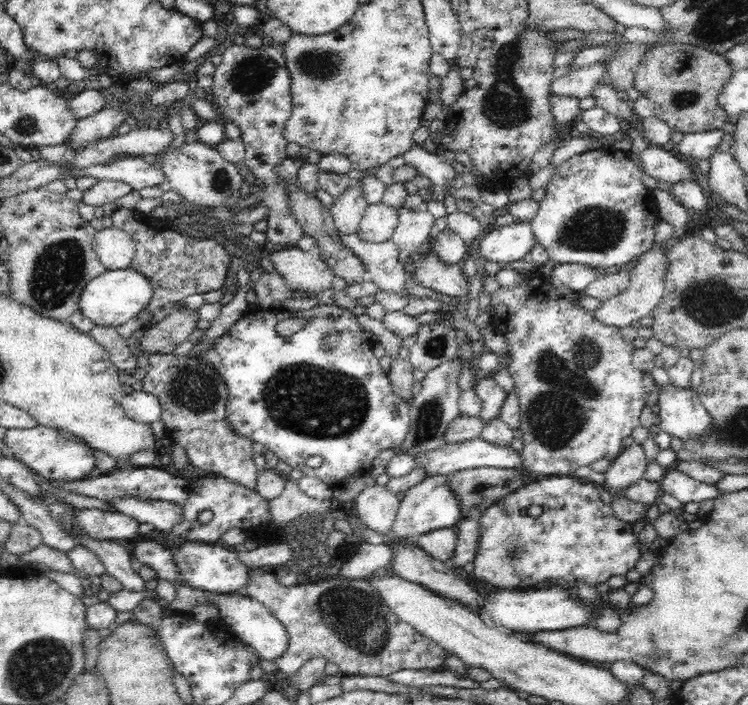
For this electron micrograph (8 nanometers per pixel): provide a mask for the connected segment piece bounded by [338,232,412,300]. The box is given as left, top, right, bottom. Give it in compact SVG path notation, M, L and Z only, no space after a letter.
M339 232L338 237L364 263L368 280L376 283L384 292L393 292L412 300L406 288L409 275L400 262L402 257L392 239L382 243L368 242L362 240L357 233L344 236Z

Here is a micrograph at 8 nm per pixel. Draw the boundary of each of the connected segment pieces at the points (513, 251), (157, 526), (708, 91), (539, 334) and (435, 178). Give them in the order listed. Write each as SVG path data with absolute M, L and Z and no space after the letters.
M514 221L504 226L493 226L482 234L477 254L485 261L499 262L506 265L508 262L522 260L536 244L528 221Z
M116 496L108 503L118 512L136 519L138 523L148 523L155 530L170 533L176 524L182 522L180 506L159 500L146 500L136 496Z
M660 44L642 56L633 87L640 96L653 101L655 116L672 132L707 132L722 129L729 122L728 113L718 105L717 99L732 74L732 64L723 54L692 44Z
M543 272L530 276L526 282L514 286L514 288L502 288L500 286L496 292L491 294L490 307L494 309L494 314L491 315L490 322L496 333L503 335L510 346L511 354L508 360L508 371L512 375L515 390L520 399L521 420L519 428L523 432L524 447L518 469L536 479L548 476L572 476L575 470L578 470L581 466L588 466L596 460L608 459L612 461L615 459L624 449L621 440L630 436L635 428L640 425L641 410L646 404L646 397L656 387L650 373L634 368L632 354L635 347L632 345L632 341L624 338L622 330L616 326L604 325L603 321L595 319L592 311L588 312L586 308L579 306L578 302L584 295L585 292L583 291L554 285L547 274Z
M414 146L404 154L406 164L415 166L418 174L427 177L434 187L449 189L452 181L457 176L452 163L444 161L436 152L428 152L421 146Z

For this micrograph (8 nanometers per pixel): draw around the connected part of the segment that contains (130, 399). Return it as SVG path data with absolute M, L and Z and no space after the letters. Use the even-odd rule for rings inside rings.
M133 390L124 394L121 398L121 405L132 420L150 424L161 417L161 404L159 400L142 390Z

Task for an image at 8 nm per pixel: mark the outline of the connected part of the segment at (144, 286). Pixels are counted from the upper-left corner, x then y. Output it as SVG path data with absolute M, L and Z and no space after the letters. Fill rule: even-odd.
M130 267L106 270L84 287L78 300L78 308L94 325L118 327L146 309L152 296L152 281L140 272Z

